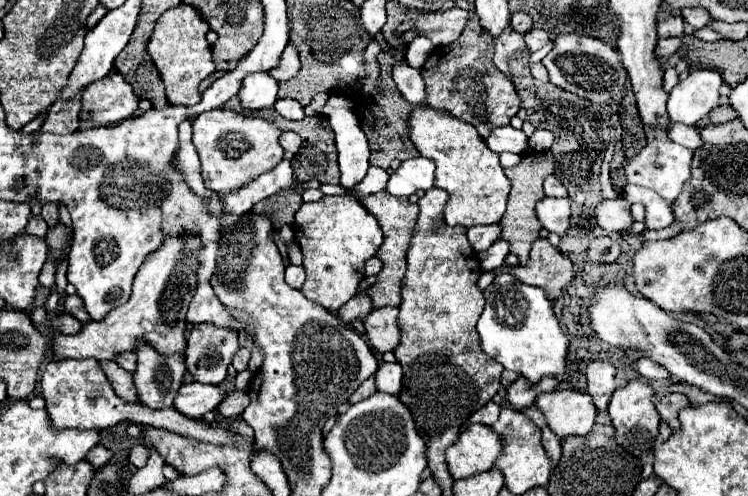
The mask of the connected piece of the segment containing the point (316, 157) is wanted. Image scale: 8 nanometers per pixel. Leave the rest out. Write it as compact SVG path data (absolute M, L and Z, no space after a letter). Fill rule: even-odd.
M274 107L270 109L262 109L262 111L250 111L252 117L264 117L272 123L276 123L282 131L294 131L302 137L302 149L298 151L298 155L292 159L292 167L294 173L300 181L308 181L308 179L318 179L320 183L332 183L338 185L340 183L340 169L336 163L336 143L334 143L334 131L328 123L328 119L324 119L324 115L314 115L314 117L304 117L300 121L288 121L284 119Z

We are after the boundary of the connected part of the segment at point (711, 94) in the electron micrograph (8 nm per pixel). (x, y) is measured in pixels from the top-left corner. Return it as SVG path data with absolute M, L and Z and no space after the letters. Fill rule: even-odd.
M702 69L682 79L668 97L666 109L672 121L696 125L714 107L720 105L722 77L714 70Z

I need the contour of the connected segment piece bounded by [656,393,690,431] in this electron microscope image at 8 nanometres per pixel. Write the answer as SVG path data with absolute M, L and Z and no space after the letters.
M668 393L662 399L658 399L656 409L660 413L660 417L672 427L672 431L678 431L680 423L678 423L678 413L680 409L686 409L690 405L688 397L682 393Z

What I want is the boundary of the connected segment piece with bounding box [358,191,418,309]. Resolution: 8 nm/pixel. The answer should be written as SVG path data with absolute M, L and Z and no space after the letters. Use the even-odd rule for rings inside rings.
M388 191L382 193L374 193L368 195L366 199L360 199L360 203L378 219L382 231L384 231L384 243L378 249L378 259L382 261L382 271L376 277L366 277L360 283L360 291L366 291L372 297L372 307L384 307L384 305L400 305L400 283L402 277L406 273L406 251L410 247L410 239L412 239L412 231L416 227L416 219L418 219L418 205L410 203L410 199L406 197L394 197Z

